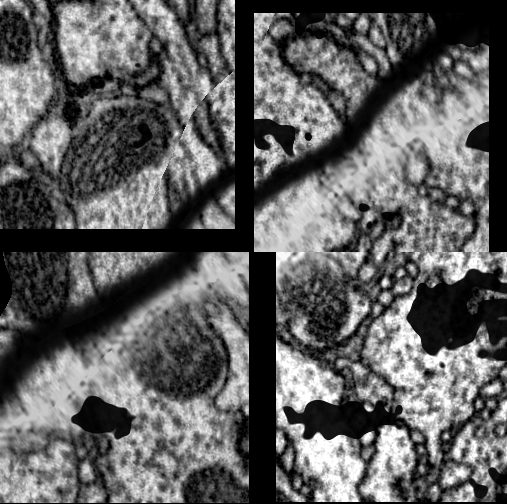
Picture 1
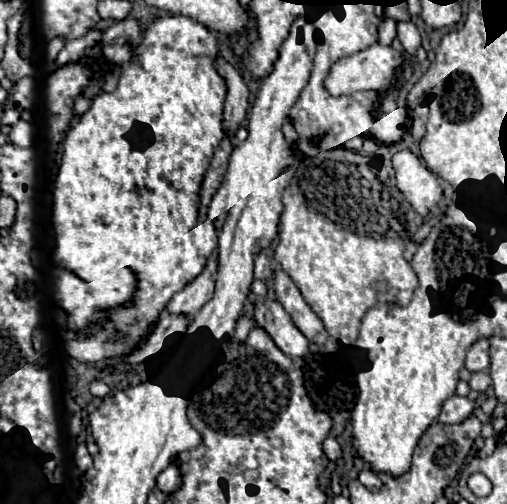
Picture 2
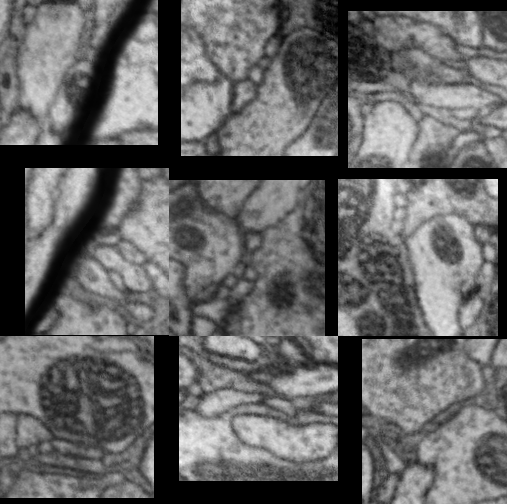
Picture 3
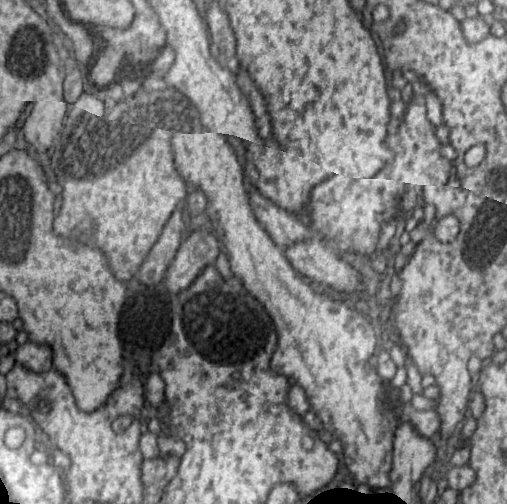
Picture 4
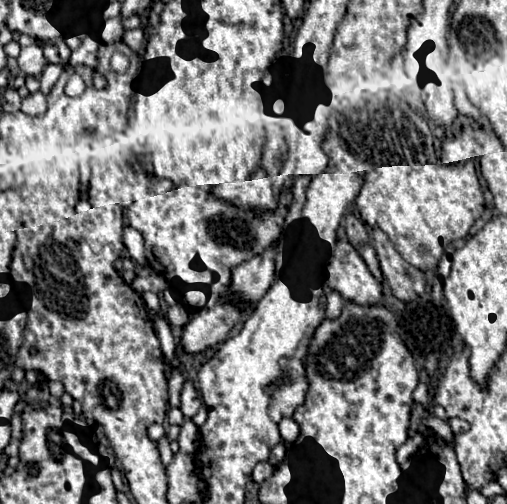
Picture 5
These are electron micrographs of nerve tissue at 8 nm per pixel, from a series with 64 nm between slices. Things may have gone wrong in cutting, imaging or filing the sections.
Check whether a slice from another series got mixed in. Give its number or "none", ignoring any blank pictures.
3

